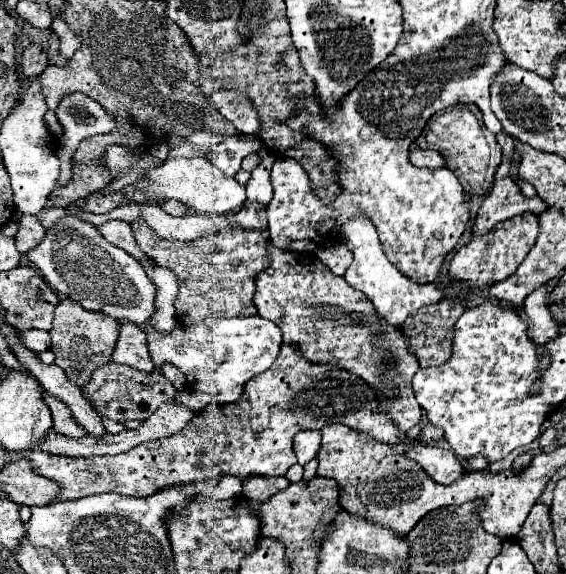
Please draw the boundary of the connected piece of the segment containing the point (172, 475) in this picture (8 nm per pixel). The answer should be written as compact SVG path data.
M282 344L276 362L260 376L248 380L244 396L236 404L212 402L176 436L140 444L126 454L116 456L70 458L32 450L24 452L24 456L30 458L34 472L60 482L60 500L78 500L106 492L150 496L164 486L218 480L224 474L238 478L250 474L284 476L286 470L296 464L296 454L292 450L296 432L320 430L328 422L340 422L356 432L374 436L378 442L406 442L406 436L394 428L392 420L380 414L376 396L364 380L340 368L312 364L300 356L298 348Z

